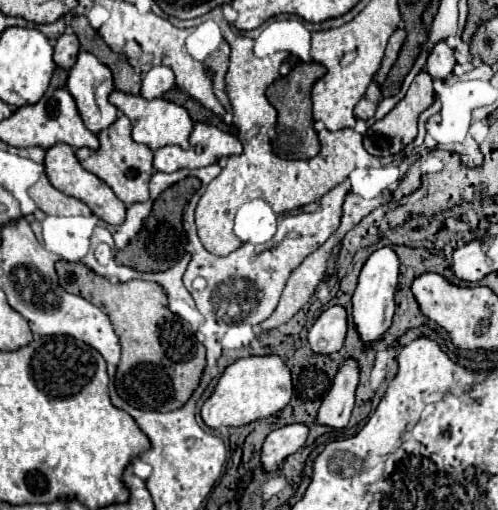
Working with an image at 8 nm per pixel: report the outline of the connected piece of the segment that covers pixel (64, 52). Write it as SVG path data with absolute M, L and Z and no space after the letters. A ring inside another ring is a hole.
M67 32L61 38L57 38L57 42L55 42L55 60L57 60L59 68L63 68L63 70L73 68L73 64L77 60L77 54L79 54L79 40L73 32Z

